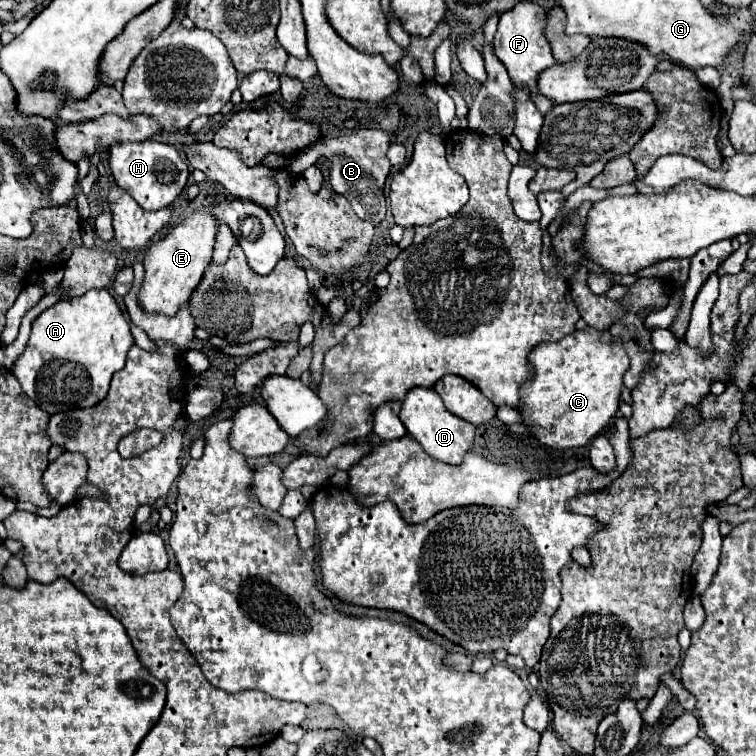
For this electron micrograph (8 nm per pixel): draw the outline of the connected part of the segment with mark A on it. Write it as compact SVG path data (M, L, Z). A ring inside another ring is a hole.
M89 290L79 298L57 302L55 306L47 308L33 320L31 338L23 354L13 364L11 372L21 382L23 392L29 398L37 400L41 410L49 414L65 412L73 408L87 408L87 406L95 406L107 396L111 376L125 366L125 356L133 344L135 342L129 330L129 322L125 320L115 298L107 290Z

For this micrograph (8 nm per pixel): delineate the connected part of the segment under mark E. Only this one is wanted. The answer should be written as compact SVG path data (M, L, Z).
M207 200L205 208L195 210L187 220L183 220L179 226L167 232L163 240L155 242L143 258L145 264L145 278L141 284L141 290L137 294L139 306L147 312L165 314L167 318L175 316L175 312L189 300L191 292L203 278L203 272L213 256L213 242L215 242L215 228L217 218L207 212L207 206L213 202Z

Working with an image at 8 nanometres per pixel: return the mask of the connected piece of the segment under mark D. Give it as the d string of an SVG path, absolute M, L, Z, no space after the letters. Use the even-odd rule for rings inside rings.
M413 388L407 392L403 400L403 408L399 414L403 426L407 432L423 446L423 450L445 462L445 464L461 464L463 456L473 448L473 438L475 438L475 426L469 424L467 420L461 420L453 416L441 402L439 394L433 388Z

